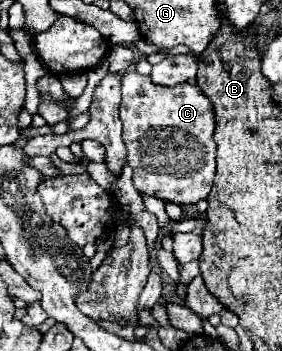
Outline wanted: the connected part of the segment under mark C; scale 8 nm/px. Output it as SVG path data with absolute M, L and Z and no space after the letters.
M136 71L122 77L122 103L120 103L122 139L128 149L128 165L134 169L134 187L142 195L150 195L176 205L192 205L206 199L212 189L212 179L216 173L216 145L212 141L214 133L214 109L200 87L190 83L180 83L174 89L160 87Z

